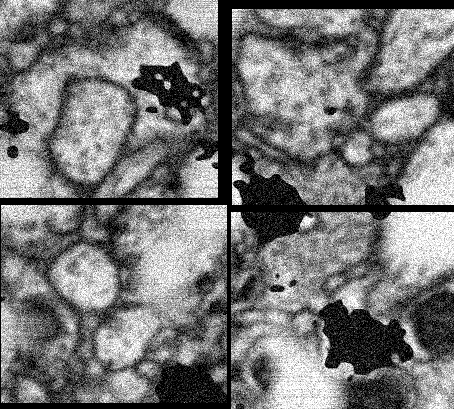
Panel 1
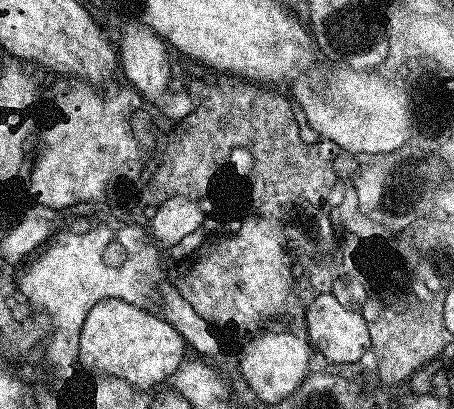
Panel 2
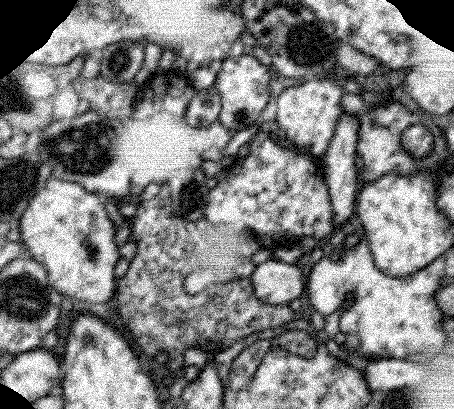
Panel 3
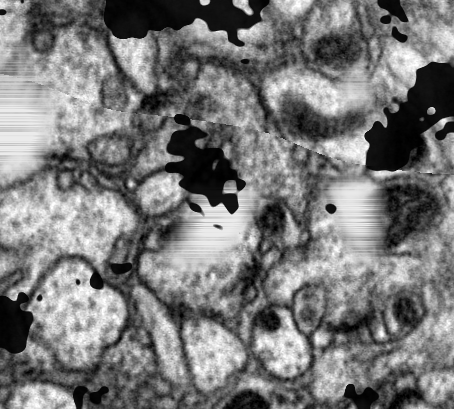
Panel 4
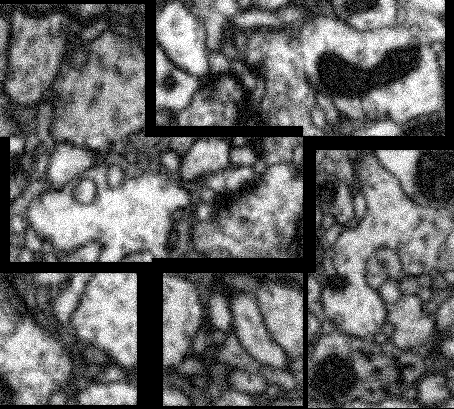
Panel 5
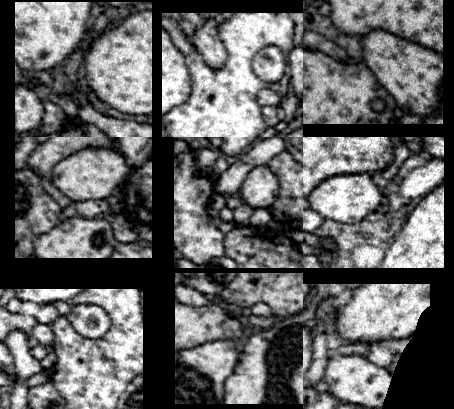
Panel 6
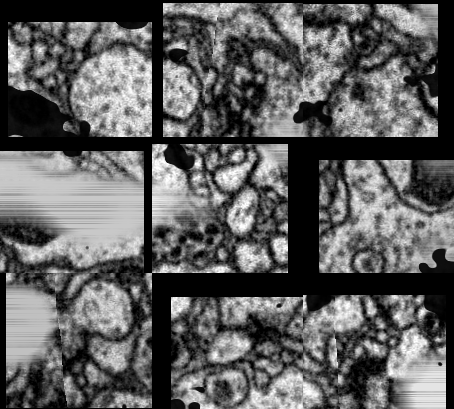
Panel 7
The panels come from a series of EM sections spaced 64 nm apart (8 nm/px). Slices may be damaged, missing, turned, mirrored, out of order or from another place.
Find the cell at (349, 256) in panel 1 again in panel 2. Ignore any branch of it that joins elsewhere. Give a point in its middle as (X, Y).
(229, 114)

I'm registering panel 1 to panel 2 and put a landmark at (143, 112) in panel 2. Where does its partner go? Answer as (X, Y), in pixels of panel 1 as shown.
(348, 119)

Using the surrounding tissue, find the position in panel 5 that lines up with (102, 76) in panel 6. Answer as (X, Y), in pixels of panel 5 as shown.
(174, 347)

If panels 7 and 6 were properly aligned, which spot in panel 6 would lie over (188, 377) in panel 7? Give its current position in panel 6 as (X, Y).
(294, 30)

